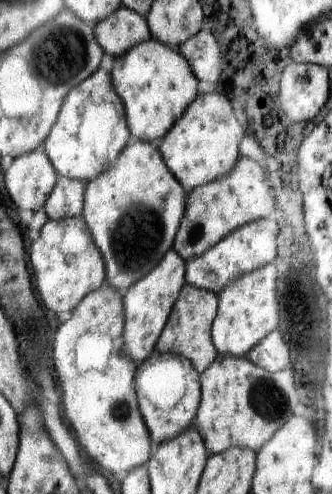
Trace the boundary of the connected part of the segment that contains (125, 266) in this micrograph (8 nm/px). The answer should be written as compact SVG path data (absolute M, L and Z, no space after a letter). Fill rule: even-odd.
M140 140L129 142L112 169L85 184L82 217L104 260L105 279L122 297L173 247L186 209L187 194L166 167L160 150Z

